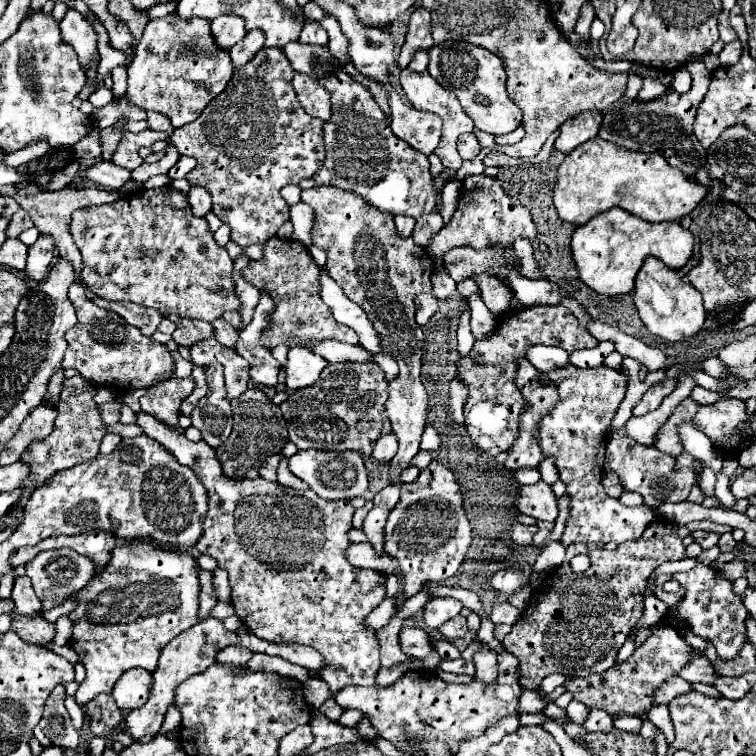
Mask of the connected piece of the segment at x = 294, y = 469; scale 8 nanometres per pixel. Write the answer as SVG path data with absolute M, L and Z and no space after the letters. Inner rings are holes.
M300 450L288 458L288 470L300 480L304 480L324 500L350 500L362 496L368 488L368 476L362 456L356 452Z

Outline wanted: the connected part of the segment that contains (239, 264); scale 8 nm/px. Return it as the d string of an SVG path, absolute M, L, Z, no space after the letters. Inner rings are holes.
M242 256L242 258L238 258L234 262L234 270L232 270L232 280L234 280L234 286L236 286L236 296L240 298L240 304L242 304L242 308L240 308L242 322L238 326L238 332L244 330L250 324L252 314L254 314L254 308L258 306L258 300L260 300L260 290L254 288L252 284L248 284L246 280L242 280L242 274L240 274L242 268L248 266L248 262L250 262L250 258Z

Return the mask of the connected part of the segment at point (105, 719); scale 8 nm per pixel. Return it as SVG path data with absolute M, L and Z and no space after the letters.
M100 694L96 696L96 700L92 700L92 704L88 704L88 708L84 708L90 716L92 716L92 734L94 736L102 736L106 740L112 742L120 742L124 748L132 746L134 740L127 735L114 735L114 732L120 728L120 722L124 720L122 710L116 708L116 702L110 694Z

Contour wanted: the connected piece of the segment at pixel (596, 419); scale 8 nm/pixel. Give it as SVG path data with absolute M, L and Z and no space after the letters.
M568 364L566 368L542 372L540 384L554 384L560 396L558 404L542 416L538 424L538 446L544 458L554 458L560 480L566 484L566 494L570 496L570 516L560 542L570 546L576 542L622 544L638 540L654 520L654 512L646 506L622 506L616 498L610 498L604 492L600 482L604 470L604 440L624 398L618 396L618 392L626 392L622 372L606 366L582 370Z

